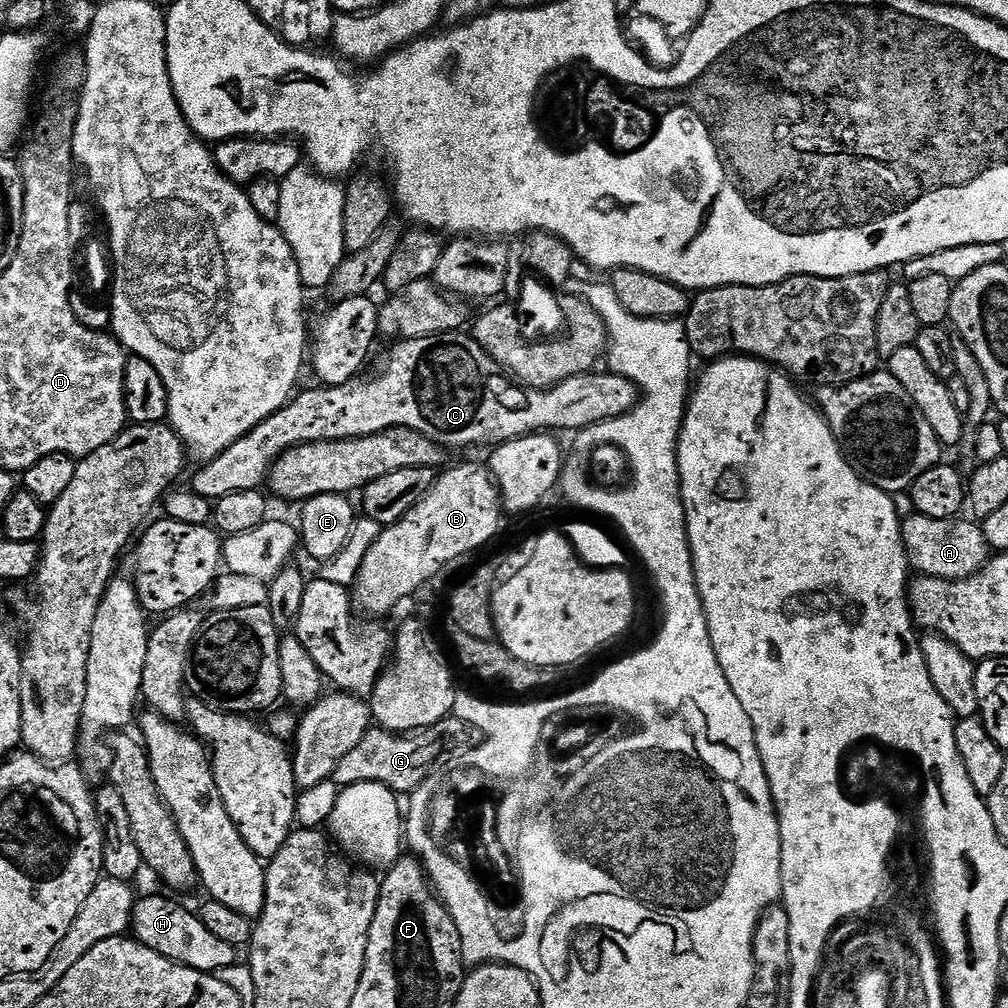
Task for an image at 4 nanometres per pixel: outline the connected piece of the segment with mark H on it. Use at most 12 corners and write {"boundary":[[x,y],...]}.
{"boundary":[[164,896],[132,908],[131,935],[175,964],[215,973],[238,962],[199,915]]}

